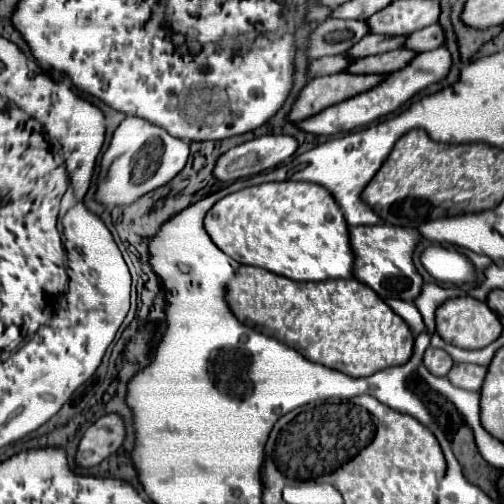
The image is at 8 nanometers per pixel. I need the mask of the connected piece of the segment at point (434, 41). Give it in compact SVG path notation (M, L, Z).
M431 25L431 27L425 27L421 31L415 31L403 43L403 47L411 49L415 53L431 51L431 49L437 49L441 45L443 45L443 31L439 25Z

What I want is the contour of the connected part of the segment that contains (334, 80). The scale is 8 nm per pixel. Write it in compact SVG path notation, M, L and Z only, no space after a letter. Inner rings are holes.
M335 73L319 79L311 79L295 99L291 111L287 113L287 121L307 119L335 103L341 103L349 97L355 97L371 87L375 87L383 77L379 75L351 75L351 73Z

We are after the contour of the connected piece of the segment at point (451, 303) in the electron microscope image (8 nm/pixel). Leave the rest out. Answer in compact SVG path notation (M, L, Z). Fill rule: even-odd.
M473 297L447 299L443 307L439 307L435 313L435 327L445 343L451 343L461 349L483 349L493 343L503 331L503 325L499 323L497 315L487 307L487 303L477 301Z

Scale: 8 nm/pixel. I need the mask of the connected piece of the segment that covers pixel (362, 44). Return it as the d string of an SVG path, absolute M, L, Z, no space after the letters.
M365 35L359 43L355 43L349 51L347 57L349 59L361 59L361 57L369 57L369 55L379 55L379 53L387 53L393 49L399 49L399 43L403 43L405 37L389 37L389 35Z

